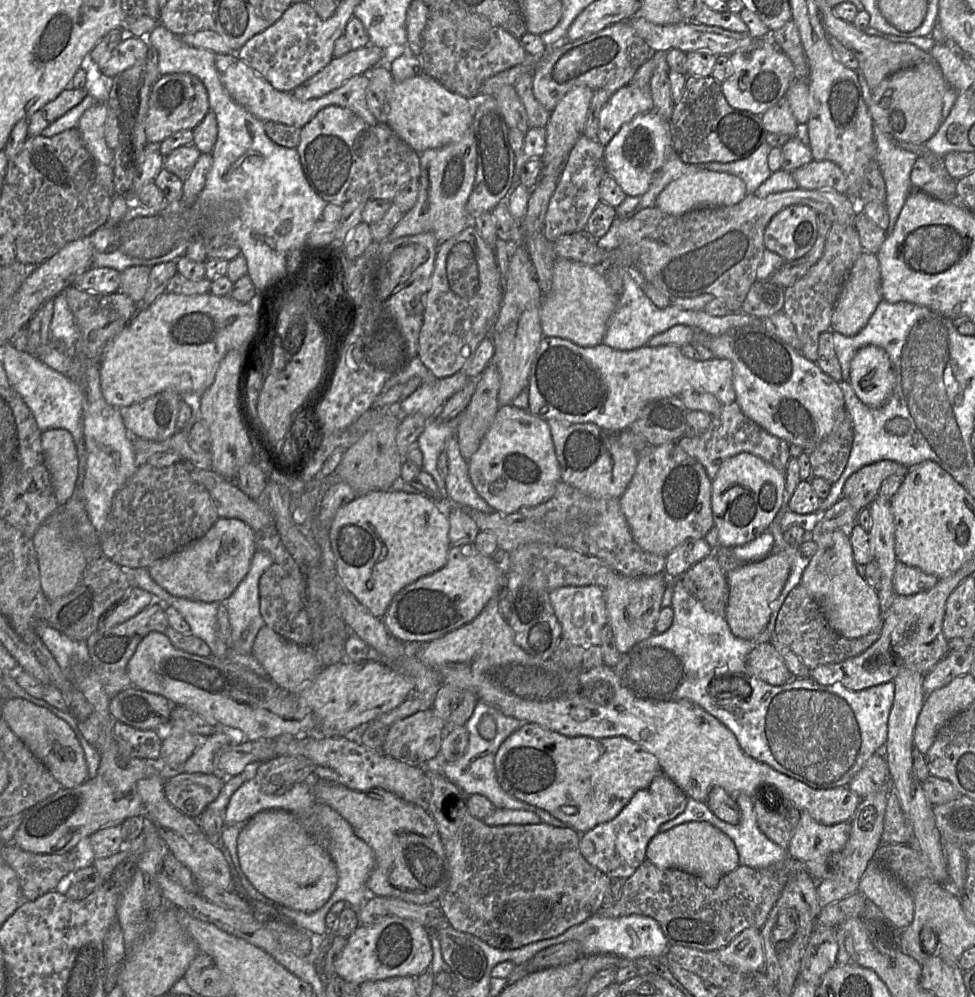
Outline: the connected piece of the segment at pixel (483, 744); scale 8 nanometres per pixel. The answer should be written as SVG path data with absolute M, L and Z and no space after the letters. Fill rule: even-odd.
M478 701L471 717L464 725L469 735L467 750L465 754L455 762L443 761L442 763L443 775L453 784L459 787L462 791L464 791L464 793L466 793L468 796L472 794L479 794L485 796L496 807L496 809L500 808L509 810L529 811L536 814L541 819L541 823L548 824L553 827L569 828L564 822L556 819L547 811L511 797L502 790L497 781L494 764L495 755L500 745L512 733L517 731L524 724L527 723L506 716L497 708L488 705L482 701ZM485 715L492 716L496 723L495 737L490 740L484 739L478 731L478 724L481 718Z

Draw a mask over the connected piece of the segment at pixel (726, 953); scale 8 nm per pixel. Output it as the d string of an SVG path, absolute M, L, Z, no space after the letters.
M745 929L717 953L721 962L740 972L763 972L765 955L760 929Z

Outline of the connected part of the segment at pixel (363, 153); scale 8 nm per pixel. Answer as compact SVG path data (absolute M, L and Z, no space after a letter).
M339 106L321 109L301 128L296 150L309 185L328 203L342 205L353 197L392 201L406 184L420 176L420 154L402 141L387 123L369 125L349 109Z

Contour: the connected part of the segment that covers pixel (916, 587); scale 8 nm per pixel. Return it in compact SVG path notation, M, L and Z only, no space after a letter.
M896 561L892 583L897 595L910 596L930 590L938 579L936 575Z

